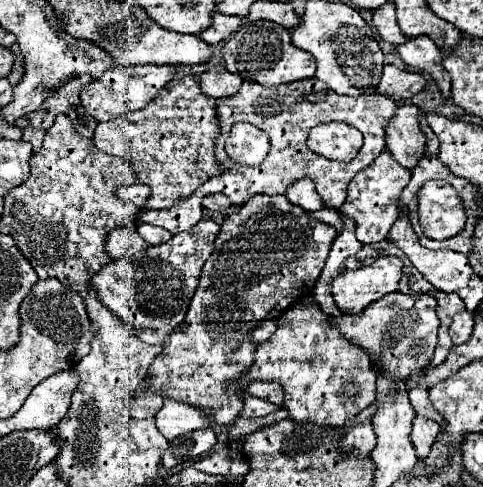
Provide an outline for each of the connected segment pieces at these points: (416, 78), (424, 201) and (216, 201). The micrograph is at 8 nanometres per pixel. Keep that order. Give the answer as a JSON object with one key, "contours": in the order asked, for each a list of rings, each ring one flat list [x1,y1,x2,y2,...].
{"contours":[[[386,64,384,72,380,76,380,84,376,86,376,92,390,96,396,102,402,102,402,100,412,98,416,92,420,92,424,88,424,84,426,84,426,80,422,74,400,70,392,64]],[[428,182,418,192,418,215,422,231,432,240,444,240,466,224,462,200,446,182]],[[218,192,218,194,206,196,204,202,202,202,202,206,208,208,208,210,214,210,214,212,224,212,224,210,230,206,230,202,228,202,228,198,226,198,224,194]]]}

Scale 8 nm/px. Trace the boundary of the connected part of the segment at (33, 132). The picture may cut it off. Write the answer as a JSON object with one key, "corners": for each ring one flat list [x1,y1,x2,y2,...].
{"corners":[[24,128,24,130,22,130,22,140,30,142,30,144,32,144,32,150,38,152,40,146,42,146,44,134,46,134,44,128]]}

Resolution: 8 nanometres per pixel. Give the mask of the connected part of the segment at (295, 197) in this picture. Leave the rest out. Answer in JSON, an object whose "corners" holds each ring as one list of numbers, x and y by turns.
{"corners":[[304,176,300,180,294,180,288,186,286,198,292,204,298,204,300,208,304,208,306,212,316,212,316,210,324,208,324,202,320,202,320,194,316,192,316,184,308,176]]}

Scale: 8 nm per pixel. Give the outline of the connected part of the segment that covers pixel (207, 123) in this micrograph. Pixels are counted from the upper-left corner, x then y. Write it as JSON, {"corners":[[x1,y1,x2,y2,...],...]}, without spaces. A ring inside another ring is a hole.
{"corners":[[188,74,168,82,142,110,100,122,94,144,106,154,116,154,132,166,138,180,150,188,146,210,172,206,174,200,190,196,208,176,220,172,214,160,214,144,220,138,216,100,200,92,200,76]]}

